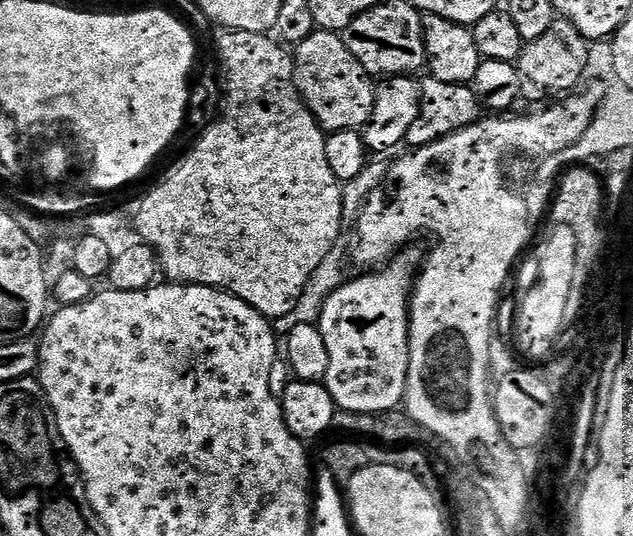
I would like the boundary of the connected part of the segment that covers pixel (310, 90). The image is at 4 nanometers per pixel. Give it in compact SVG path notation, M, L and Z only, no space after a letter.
M317 30L294 48L296 88L325 133L363 129L374 110L377 85L367 70L346 50L343 35Z

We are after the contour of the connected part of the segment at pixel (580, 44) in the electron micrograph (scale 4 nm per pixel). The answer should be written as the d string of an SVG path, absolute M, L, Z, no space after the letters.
M563 18L555 20L550 30L542 34L542 38L527 41L520 59L515 61L520 75L520 91L523 99L547 101L549 98L564 98L575 93L579 89L576 87L579 86L584 71L588 68L588 48L590 41Z

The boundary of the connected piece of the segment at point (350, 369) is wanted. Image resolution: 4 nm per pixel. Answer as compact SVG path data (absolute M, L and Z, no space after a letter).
M416 246L401 250L387 264L360 274L357 280L349 279L322 306L318 325L322 338L326 338L326 351L330 354L330 370L322 382L330 398L334 398L341 412L391 412L404 402L406 380L410 370L410 338L408 337L408 309L412 289L422 264L422 252Z

